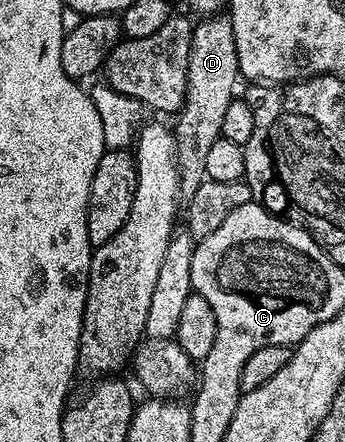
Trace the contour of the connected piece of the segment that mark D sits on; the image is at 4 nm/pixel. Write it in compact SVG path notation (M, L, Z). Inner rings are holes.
M208 16L192 27L192 43L188 57L188 87L184 105L175 119L176 169L180 172L180 198L187 200L198 192L198 184L206 181L206 155L220 137L226 108L230 108L236 90L236 78L241 77L238 48L234 40L232 19L228 16Z

